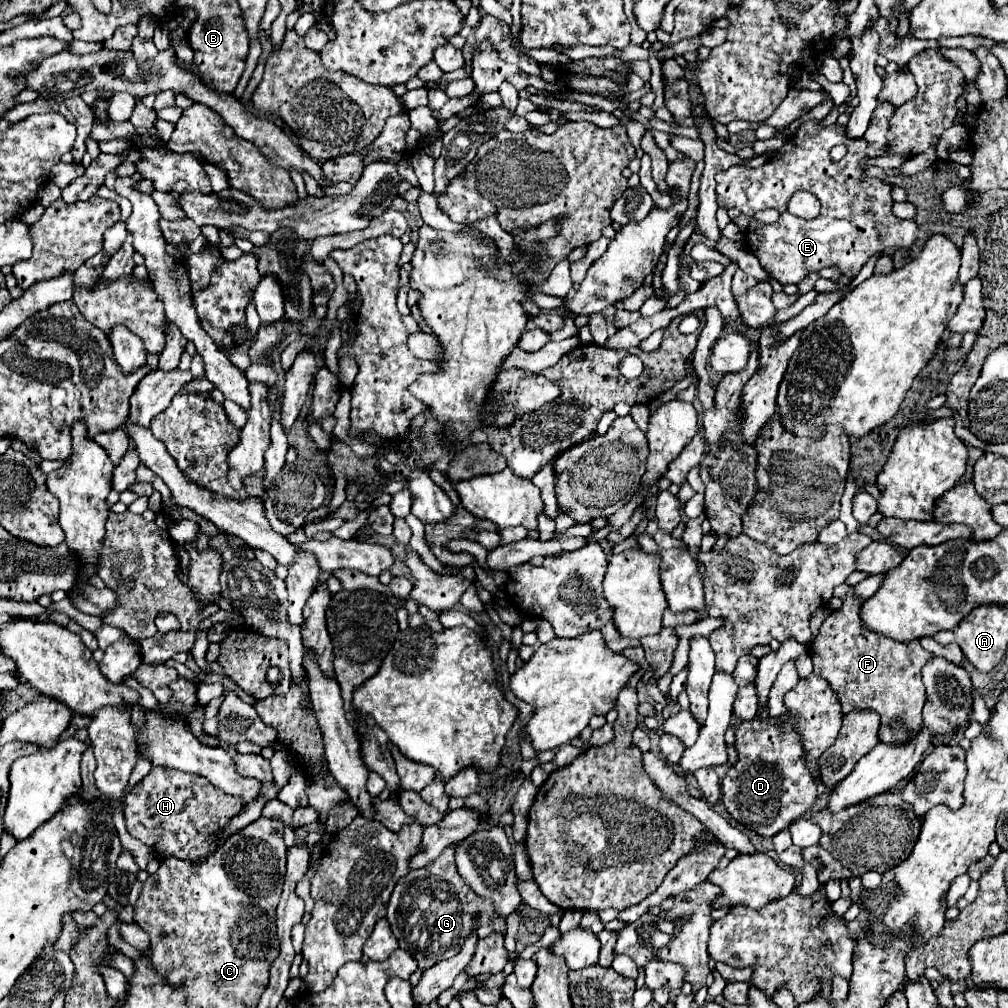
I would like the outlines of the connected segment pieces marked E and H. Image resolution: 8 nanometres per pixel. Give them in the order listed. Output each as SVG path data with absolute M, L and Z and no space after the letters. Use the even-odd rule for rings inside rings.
M879 104L863 140L847 140L843 136L843 126L821 128L817 126L819 122L811 120L787 138L783 148L763 166L731 166L715 176L719 206L735 206L751 218L747 244L763 270L779 284L799 284L809 272L821 268L839 268L843 276L855 278L875 252L885 248L909 248L915 242L915 220L899 220L891 214L891 186L877 178L861 180L865 174L861 160L885 154L887 120L893 110L895 108L889 104ZM835 144L847 146L847 154L839 162L831 162L829 158L829 150ZM797 190L807 190L819 198L821 214L815 220L803 220L787 212L787 202ZM767 208L779 212L777 222L763 224L755 220L755 214Z
M153 768L125 800L125 824L133 838L147 844L157 858L175 856L189 860L191 864L203 862L211 856L221 842L215 836L245 808L245 802L237 796L227 796L219 788L207 784L201 776L187 776L187 772L171 772L171 768Z

